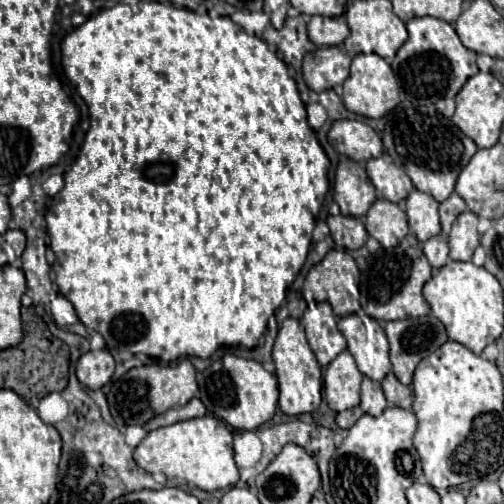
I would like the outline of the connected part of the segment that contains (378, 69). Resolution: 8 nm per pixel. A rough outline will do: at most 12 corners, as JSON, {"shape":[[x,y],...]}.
{"shape":[[378,54],[354,56],[342,100],[382,118],[398,104],[396,76]]}

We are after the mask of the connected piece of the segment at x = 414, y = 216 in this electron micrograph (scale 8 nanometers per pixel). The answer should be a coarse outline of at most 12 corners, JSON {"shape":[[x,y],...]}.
{"shape":[[414,190],[406,198],[410,230],[426,242],[442,232],[438,202]]}

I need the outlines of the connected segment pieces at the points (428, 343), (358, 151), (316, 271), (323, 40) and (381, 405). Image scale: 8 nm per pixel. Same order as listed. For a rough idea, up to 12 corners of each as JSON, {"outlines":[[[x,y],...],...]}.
{"outlines":[[[434,316],[384,326],[392,372],[410,384],[448,334]],[[336,120],[328,142],[366,162],[382,154],[382,138],[358,120]],[[332,249],[308,272],[340,318],[360,310],[354,258]],[[312,16],[308,36],[316,46],[338,46],[350,34],[342,18]],[[364,378],[360,408],[380,416],[388,408],[380,382]]]}

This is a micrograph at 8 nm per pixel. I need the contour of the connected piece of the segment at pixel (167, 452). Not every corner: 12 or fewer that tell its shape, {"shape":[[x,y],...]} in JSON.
{"shape":[[202,416],[148,432],[134,460],[212,492],[238,482],[232,432]]}

